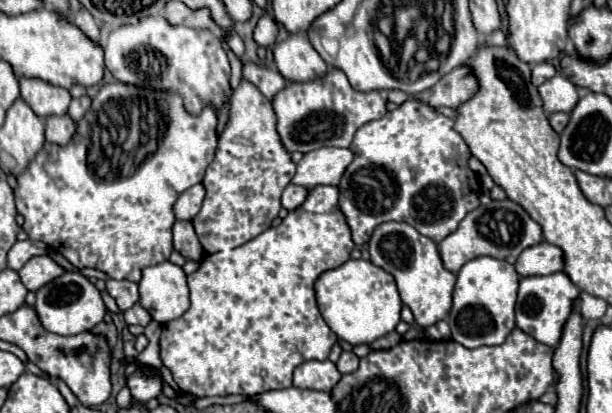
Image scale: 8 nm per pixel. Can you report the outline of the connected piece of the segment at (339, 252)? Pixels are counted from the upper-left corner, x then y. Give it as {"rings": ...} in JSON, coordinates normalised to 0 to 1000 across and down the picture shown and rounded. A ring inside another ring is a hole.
{"rings":[[[523,448],[523,453],[513,453],[500,487],[471,516],[471,525],[454,545],[454,550],[441,550],[438,559],[431,559],[428,569],[415,574],[412,584],[405,584],[399,598],[386,598],[379,608],[359,608],[359,613],[350,613],[350,617],[340,617],[333,632],[327,632],[327,651],[314,666],[307,666],[307,695],[310,695],[310,748],[294,768],[294,772],[284,772],[281,782],[271,782],[265,792],[265,811],[261,811],[261,864],[265,864],[265,879],[278,893],[288,932],[310,952],[310,956],[320,956],[320,961],[346,961],[346,956],[356,956],[356,961],[369,961],[369,956],[382,956],[382,952],[399,952],[399,956],[418,956],[418,952],[435,952],[435,947],[444,947],[444,942],[467,942],[467,937],[477,937],[477,898],[493,884],[497,874],[507,874],[507,869],[520,869],[520,874],[529,874],[536,869],[536,855],[542,845],[542,835],[552,826],[552,816],[542,806],[542,797],[533,787],[533,777],[526,772],[523,763],[523,748],[520,748],[520,734],[516,734],[516,680],[526,661],[539,656],[539,651],[549,651],[556,646],[559,637],[565,637],[572,627],[572,613],[582,593],[575,588],[575,574],[572,574],[572,559],[569,559],[569,545],[562,540],[562,521],[552,501],[552,453],[546,448]]]}

